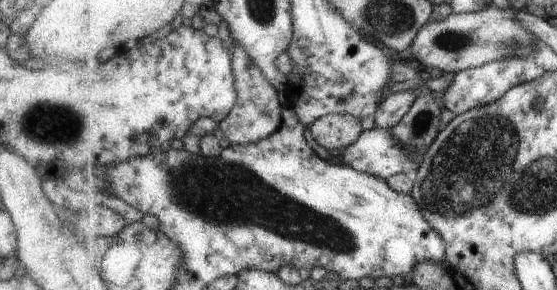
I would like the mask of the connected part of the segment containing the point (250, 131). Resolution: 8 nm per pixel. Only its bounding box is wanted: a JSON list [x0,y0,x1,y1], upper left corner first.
[219,42,284,144]

